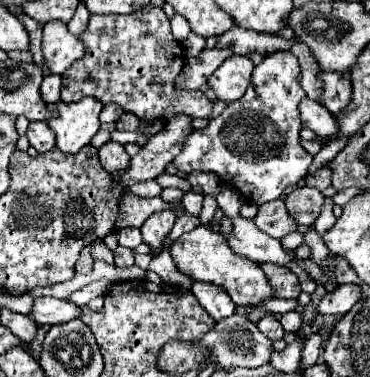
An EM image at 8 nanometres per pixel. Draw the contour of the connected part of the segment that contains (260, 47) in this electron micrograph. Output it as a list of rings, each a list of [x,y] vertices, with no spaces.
[[[233,27],[217,39],[215,47],[229,47],[233,55],[251,55],[251,53],[271,55],[275,51],[285,51],[293,47],[293,43],[299,43],[299,39],[297,37],[285,39],[281,35],[261,35],[257,31]]]

